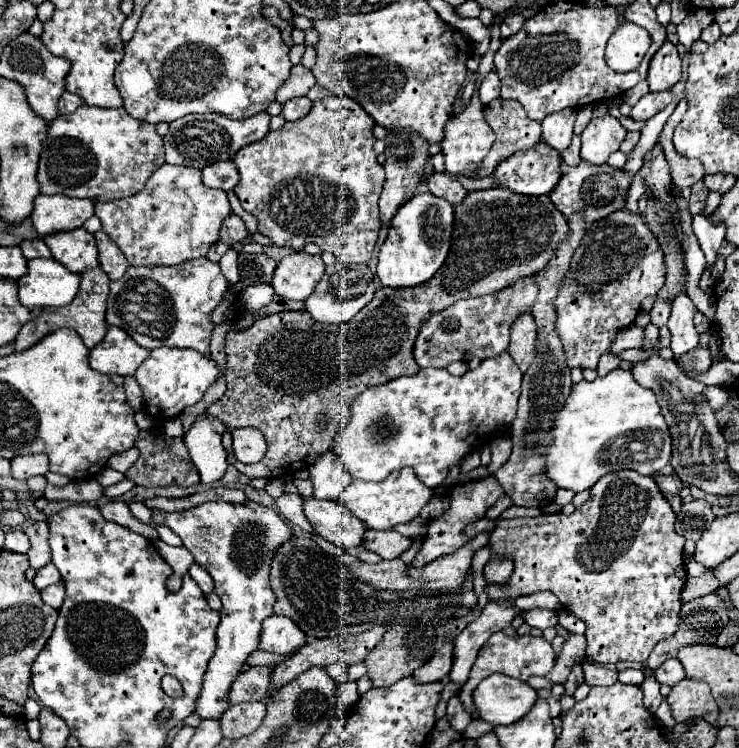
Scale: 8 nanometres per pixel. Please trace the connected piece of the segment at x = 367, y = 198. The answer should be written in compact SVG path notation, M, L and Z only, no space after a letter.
M330 94L324 100L314 102L314 106L312 106L312 110L308 112L306 118L302 118L298 122L286 122L280 130L268 132L262 140L252 142L252 144L240 148L236 152L236 156L234 156L234 164L236 164L238 172L240 172L240 182L234 188L234 192L240 198L242 208L248 210L248 212L252 212L258 218L258 232L264 234L264 236L268 236L276 246L288 246L288 248L294 248L294 250L302 250L304 244L314 242L322 250L332 252L342 262L348 262L348 264L368 264L370 262L370 254L374 250L374 244L378 240L378 232L380 232L378 198L380 198L382 184L384 184L384 168L376 162L376 154L372 150L372 144L376 140L374 134L372 134L372 128L374 128L374 120L372 120L372 116L368 116L364 112L364 108L360 108L360 104L356 104L352 98L348 98L344 94L340 94L340 96Z

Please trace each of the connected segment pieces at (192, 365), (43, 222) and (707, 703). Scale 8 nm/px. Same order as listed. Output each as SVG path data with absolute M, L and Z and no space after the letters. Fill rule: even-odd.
M158 348L136 368L134 378L142 388L142 400L146 412L156 420L176 418L184 408L200 402L206 388L220 376L218 366L212 358L204 358L194 350L180 348Z
M38 194L30 220L34 222L34 228L40 232L40 236L48 236L54 232L80 228L90 216L94 216L92 200L68 198L64 194Z
M684 678L670 690L666 702L670 704L670 712L676 722L684 722L690 718L704 718L706 722L714 724L718 718L718 708L716 702L712 700L708 684L698 680Z

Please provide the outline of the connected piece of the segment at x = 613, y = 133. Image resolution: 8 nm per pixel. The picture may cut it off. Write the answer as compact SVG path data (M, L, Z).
M604 114L600 118L592 118L580 136L582 136L582 160L590 164L604 164L608 156L620 148L626 130L616 118Z

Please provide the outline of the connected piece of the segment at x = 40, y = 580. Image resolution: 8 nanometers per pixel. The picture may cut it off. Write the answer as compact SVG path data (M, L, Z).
M52 562L48 566L44 566L44 568L40 568L36 572L34 580L32 580L32 584L36 586L36 590L42 590L42 588L46 588L50 584L56 584L56 582L60 582L60 572L58 572L58 568Z

